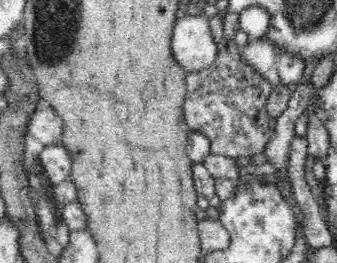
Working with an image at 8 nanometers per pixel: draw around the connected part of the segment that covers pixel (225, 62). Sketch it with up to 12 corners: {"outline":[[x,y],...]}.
{"outline":[[222,37],[186,76],[184,122],[227,157],[272,138],[273,86]]}

